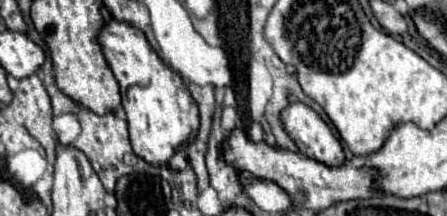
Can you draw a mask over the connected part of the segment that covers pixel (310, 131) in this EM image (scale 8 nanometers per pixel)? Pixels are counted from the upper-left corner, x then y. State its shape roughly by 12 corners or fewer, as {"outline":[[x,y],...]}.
{"outline":[[300,101],[280,121],[300,153],[328,167],[344,163],[342,143]]}

